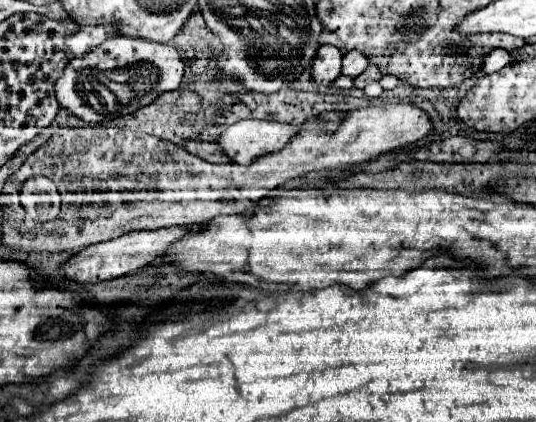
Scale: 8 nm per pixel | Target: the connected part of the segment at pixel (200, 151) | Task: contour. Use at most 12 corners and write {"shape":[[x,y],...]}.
{"shape":[[191,140],[185,144],[191,154],[213,162],[231,162],[217,144]]}

